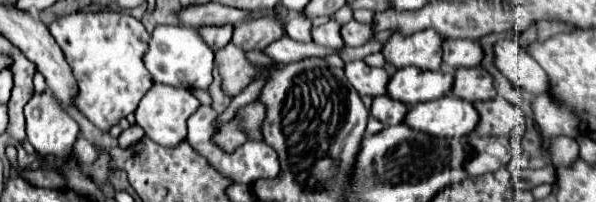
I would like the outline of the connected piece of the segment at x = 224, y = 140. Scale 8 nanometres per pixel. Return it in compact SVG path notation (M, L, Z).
M232 121L224 123L224 127L220 129L220 133L214 137L214 141L226 149L226 151L232 151L234 147L242 145L244 143L244 133L240 133L240 129L236 129L236 125L232 125Z

